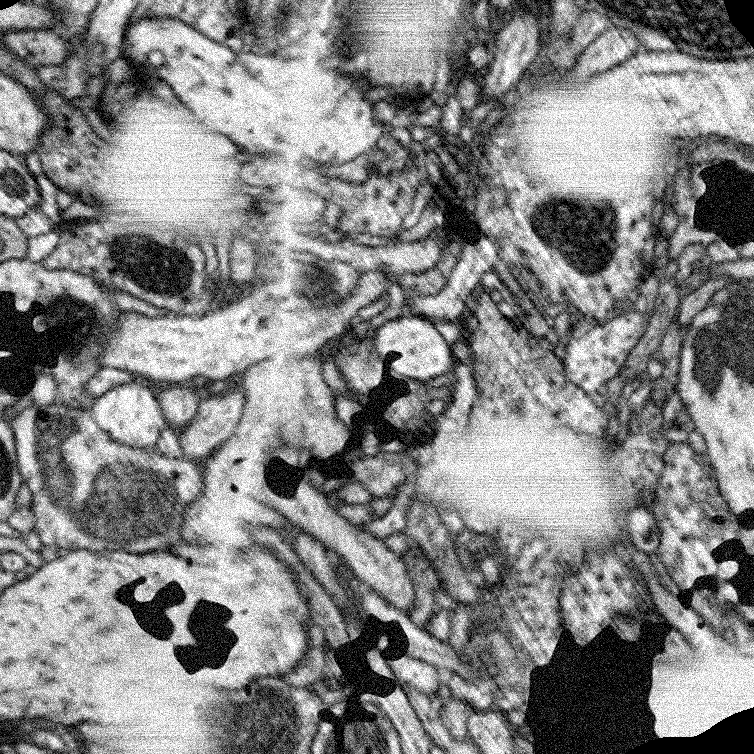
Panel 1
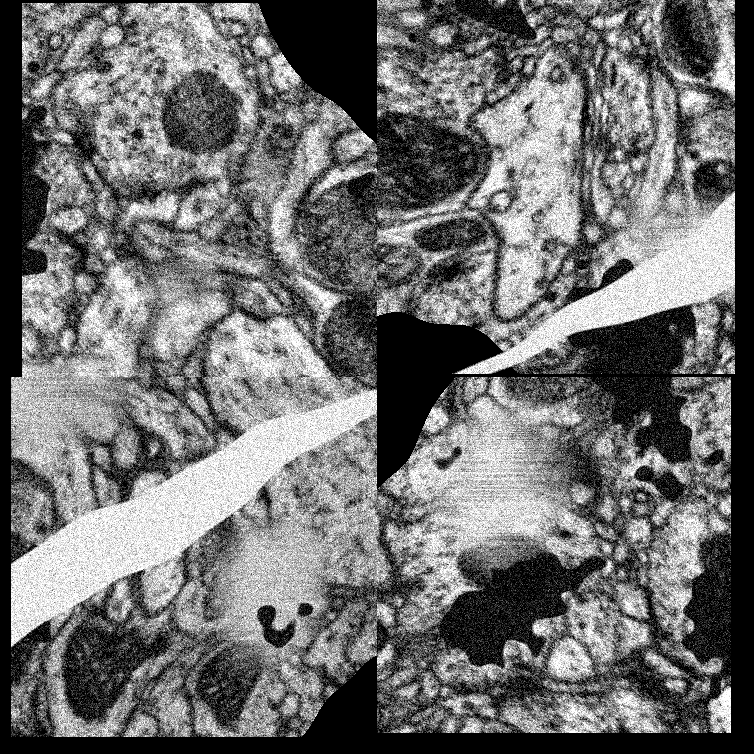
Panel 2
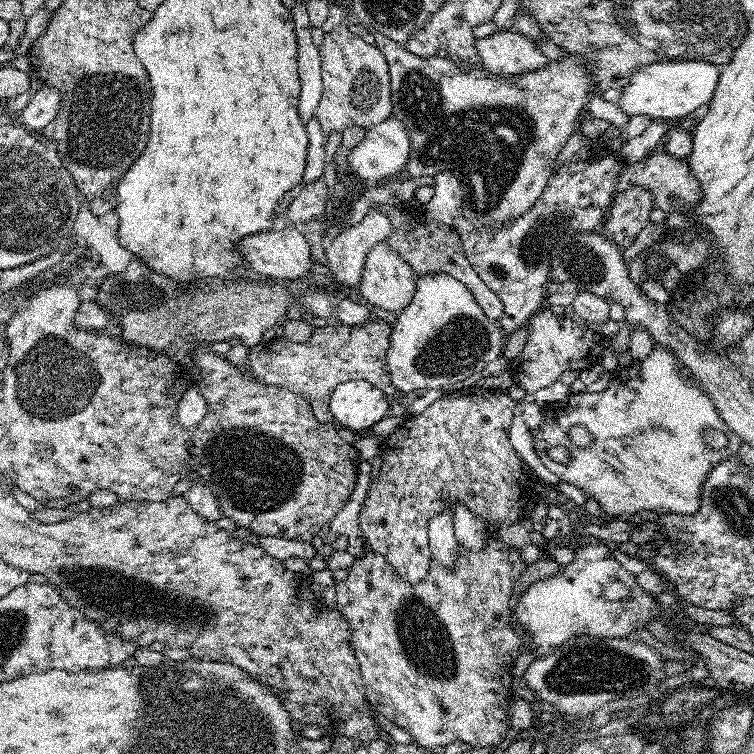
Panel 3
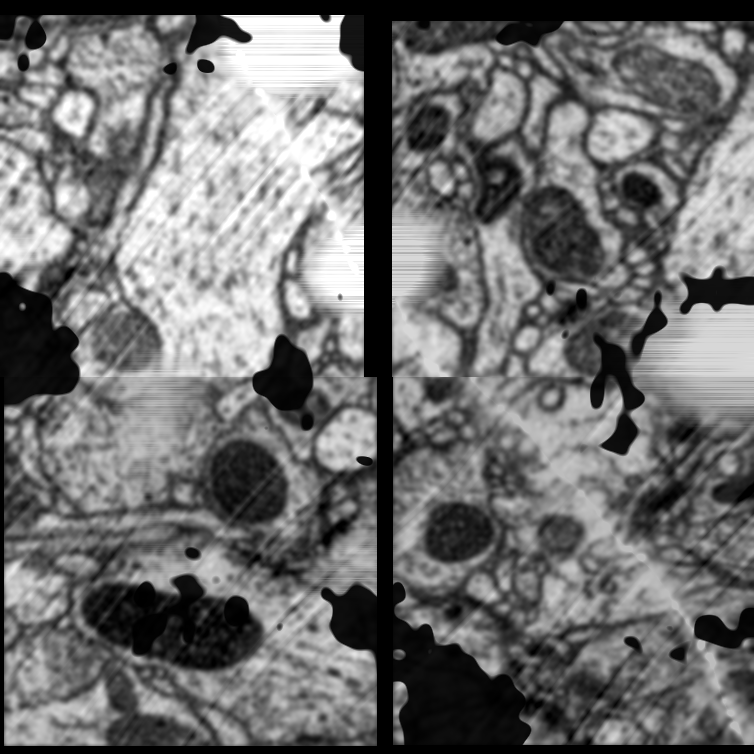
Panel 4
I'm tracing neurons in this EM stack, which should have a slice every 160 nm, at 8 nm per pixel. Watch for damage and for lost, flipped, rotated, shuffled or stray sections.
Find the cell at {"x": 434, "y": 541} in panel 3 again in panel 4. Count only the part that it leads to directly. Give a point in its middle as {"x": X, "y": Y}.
{"x": 480, "y": 586}

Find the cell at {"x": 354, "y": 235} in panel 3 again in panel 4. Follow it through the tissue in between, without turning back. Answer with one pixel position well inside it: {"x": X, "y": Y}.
{"x": 309, "y": 344}

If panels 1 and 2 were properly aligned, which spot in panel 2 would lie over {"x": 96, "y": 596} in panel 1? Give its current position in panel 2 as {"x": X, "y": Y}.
{"x": 325, "y": 523}

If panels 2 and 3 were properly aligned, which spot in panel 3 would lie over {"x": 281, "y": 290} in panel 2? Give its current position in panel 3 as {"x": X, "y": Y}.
{"x": 115, "y": 220}

